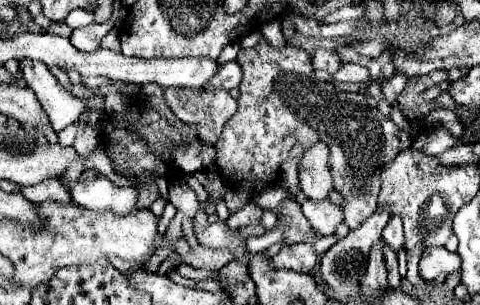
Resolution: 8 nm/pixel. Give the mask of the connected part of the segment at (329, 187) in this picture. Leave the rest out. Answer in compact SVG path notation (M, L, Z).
M315 143L301 159L299 165L301 191L309 199L327 199L333 191L333 177L329 173L329 147Z

